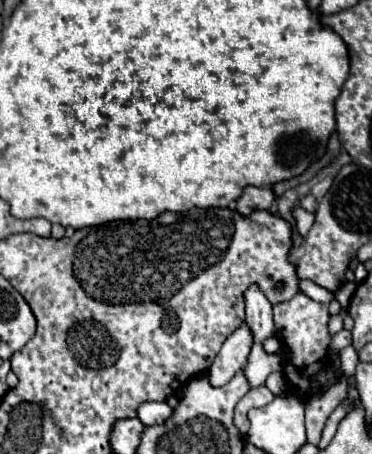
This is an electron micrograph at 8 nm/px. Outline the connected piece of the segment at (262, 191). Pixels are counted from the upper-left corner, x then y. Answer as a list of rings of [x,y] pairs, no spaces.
[[[245,187],[243,195],[237,199],[237,211],[249,215],[255,209],[269,209],[275,201],[271,187]]]

